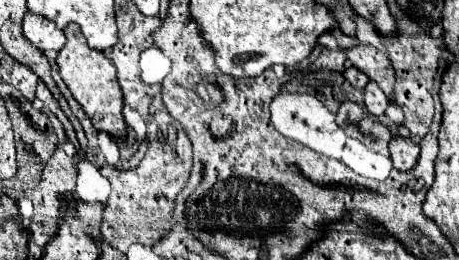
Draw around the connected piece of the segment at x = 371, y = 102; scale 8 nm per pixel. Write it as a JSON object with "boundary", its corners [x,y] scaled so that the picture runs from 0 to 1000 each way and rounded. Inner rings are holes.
{"boundary":[[[804,312],[800,335],[795,335],[795,412],[800,412],[800,427],[808,442],[826,450],[826,442],[839,435],[843,404],[847,404],[847,381],[839,373],[839,358],[813,312]]]}

